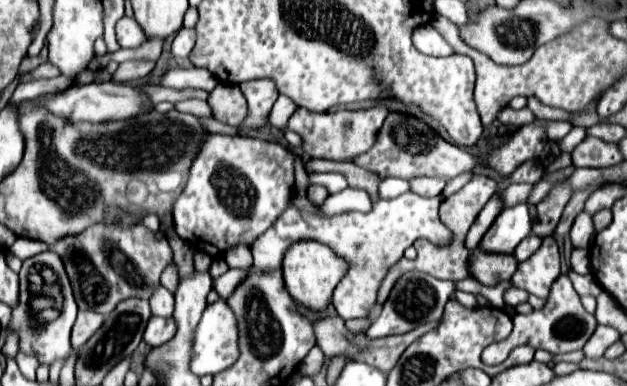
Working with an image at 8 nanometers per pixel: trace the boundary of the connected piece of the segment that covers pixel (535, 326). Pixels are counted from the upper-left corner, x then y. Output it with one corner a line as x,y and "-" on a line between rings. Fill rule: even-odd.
560,275
554,283
552,283
552,289
550,289
550,297
548,297
548,303
542,307
542,309
536,309
532,311
530,315
520,315
516,313
514,317
514,329
512,333
508,335
508,339
502,339
500,343
494,343
490,345
492,351
484,349
482,353
482,361
486,365
496,365
496,363
502,363
508,353
518,347
518,345
532,345
534,349
544,349
544,351
550,351
550,353
568,353
568,351
574,351
574,349
580,349
586,345
586,341
590,339
590,335
594,333
596,329
596,317
590,315
582,303
580,303
580,297
578,293
574,291
572,287
572,281
568,279
568,275

